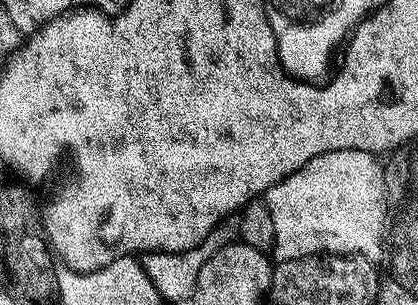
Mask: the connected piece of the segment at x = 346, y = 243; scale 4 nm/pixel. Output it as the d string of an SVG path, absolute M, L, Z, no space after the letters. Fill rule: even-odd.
M349 149L316 155L300 171L269 189L264 204L276 226L272 253L278 261L324 253L353 255L375 263L383 260L380 227L387 224L386 175L383 162L375 154Z

